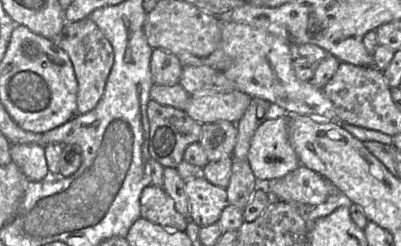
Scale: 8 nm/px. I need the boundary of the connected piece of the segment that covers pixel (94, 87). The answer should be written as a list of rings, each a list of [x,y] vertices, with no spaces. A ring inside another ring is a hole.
[[[90,18],[66,22],[58,46],[69,56],[78,82],[77,114],[85,114],[100,101],[110,74],[114,53],[111,44]]]

